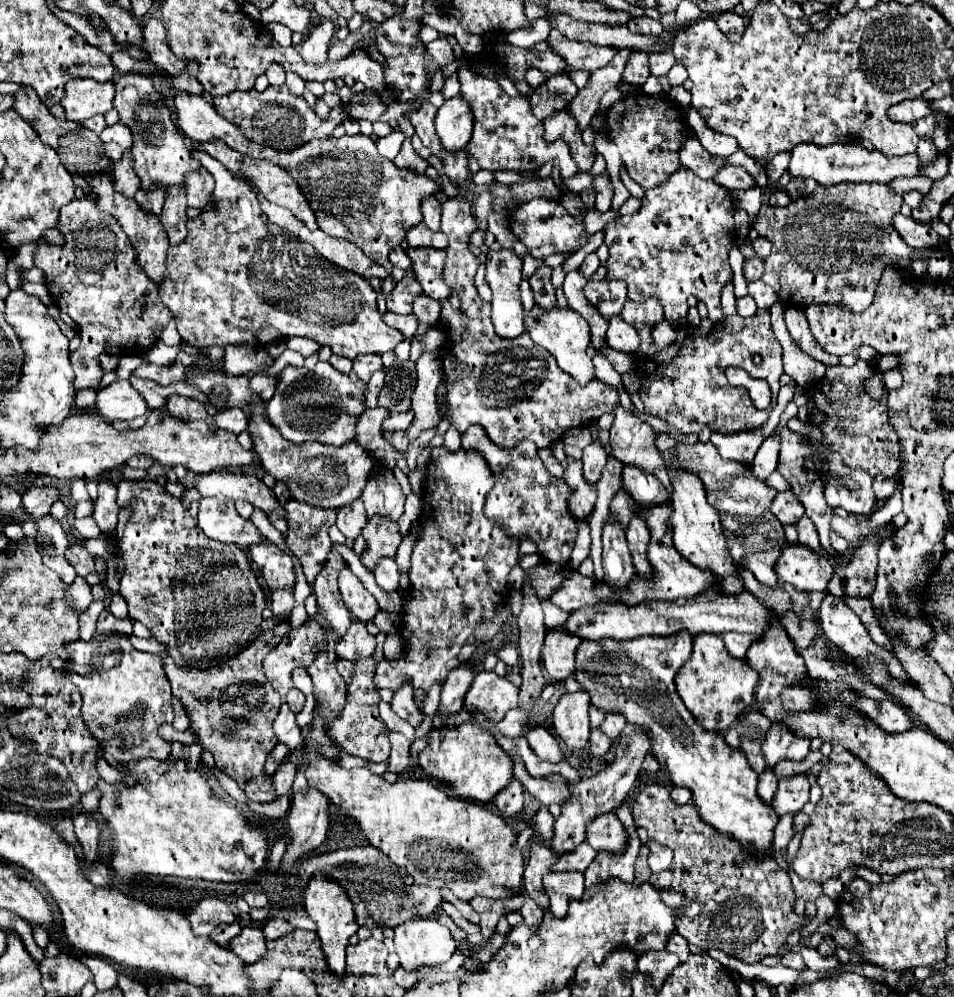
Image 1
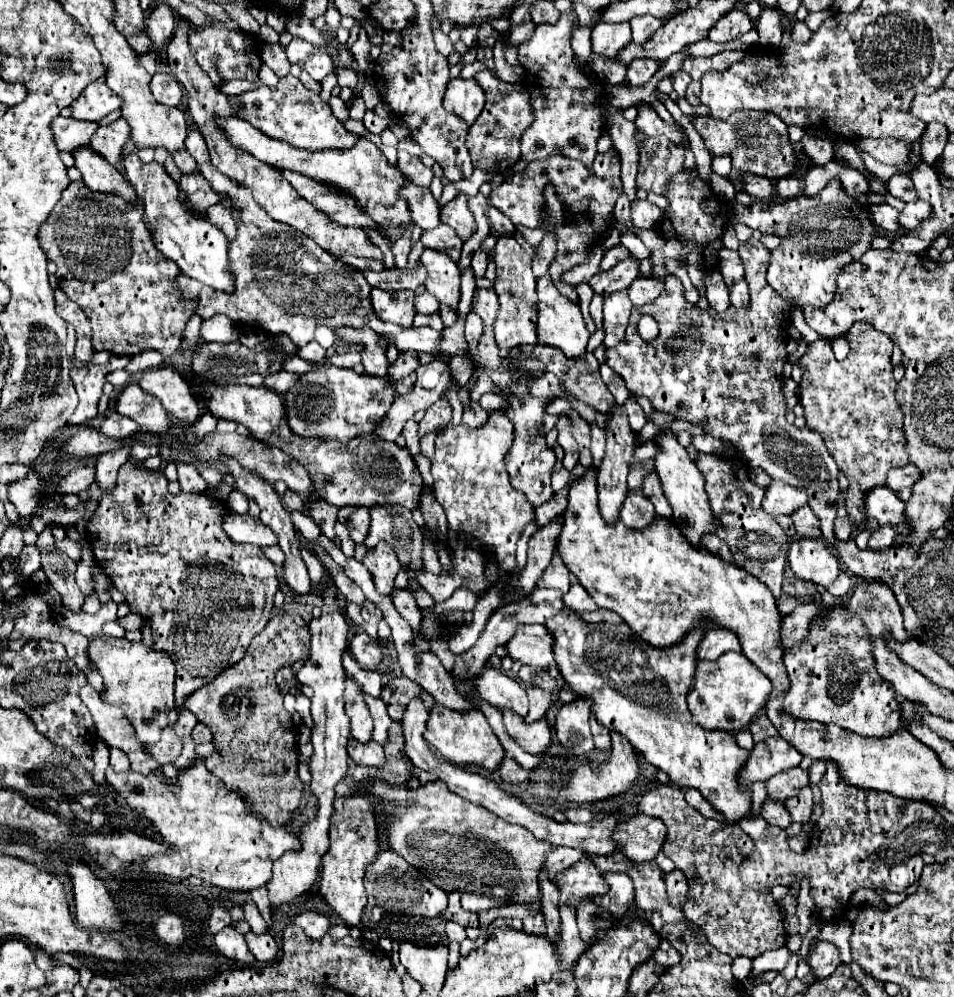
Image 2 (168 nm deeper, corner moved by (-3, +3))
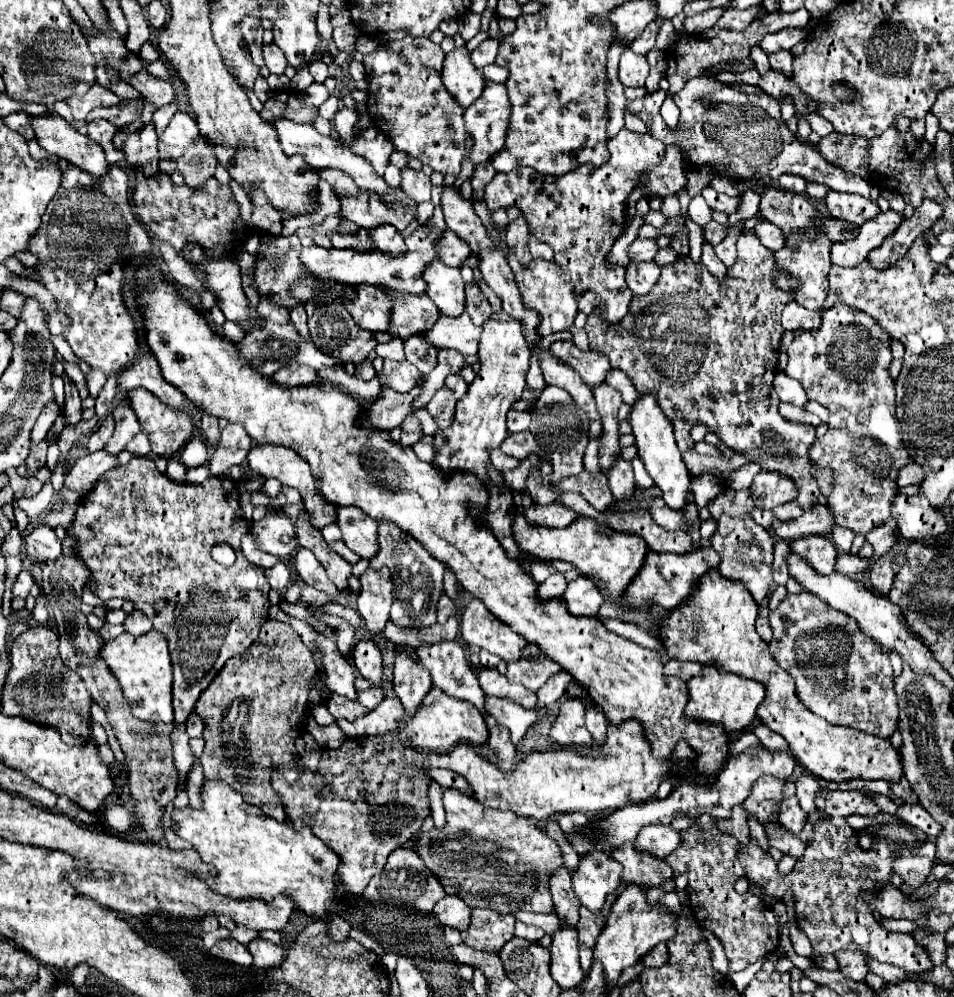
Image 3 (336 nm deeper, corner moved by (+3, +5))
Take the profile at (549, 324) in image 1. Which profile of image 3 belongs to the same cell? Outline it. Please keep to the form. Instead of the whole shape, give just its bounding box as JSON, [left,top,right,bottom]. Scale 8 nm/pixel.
[508,252,578,337]

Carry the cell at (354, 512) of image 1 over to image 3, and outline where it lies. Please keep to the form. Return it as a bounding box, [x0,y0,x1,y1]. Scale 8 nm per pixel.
[336,506,378,558]

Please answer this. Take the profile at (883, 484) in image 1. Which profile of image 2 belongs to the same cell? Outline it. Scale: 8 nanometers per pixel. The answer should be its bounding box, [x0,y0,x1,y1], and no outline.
[886,464,918,492]

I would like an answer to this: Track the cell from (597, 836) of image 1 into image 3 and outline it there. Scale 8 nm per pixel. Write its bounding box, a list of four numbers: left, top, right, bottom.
[636,824,680,858]

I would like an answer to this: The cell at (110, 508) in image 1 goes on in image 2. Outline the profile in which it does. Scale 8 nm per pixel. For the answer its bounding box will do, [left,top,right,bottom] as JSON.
[96,436,132,492]

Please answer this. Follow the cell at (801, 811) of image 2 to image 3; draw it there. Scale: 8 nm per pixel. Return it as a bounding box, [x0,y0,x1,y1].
[778,796,806,834]

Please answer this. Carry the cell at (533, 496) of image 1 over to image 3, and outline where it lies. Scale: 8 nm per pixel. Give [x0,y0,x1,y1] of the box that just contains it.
[446,376,468,400]

